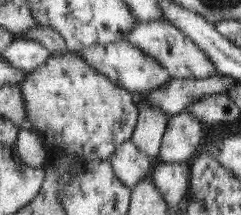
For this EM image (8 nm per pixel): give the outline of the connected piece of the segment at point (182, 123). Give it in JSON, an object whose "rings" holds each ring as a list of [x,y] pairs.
{"rings":[[[182,111],[169,117],[157,162],[190,162],[199,152],[203,125],[191,113]]]}

